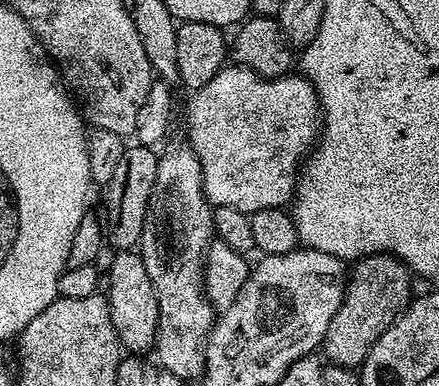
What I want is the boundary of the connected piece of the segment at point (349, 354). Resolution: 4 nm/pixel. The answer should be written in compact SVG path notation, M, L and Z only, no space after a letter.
M374 253L371 257L362 257L353 262L342 302L336 315L332 315L332 323L328 323L326 337L320 346L325 360L331 365L357 370L364 359L368 359L368 351L372 351L376 339L380 339L380 335L392 327L395 319L410 304L410 280L412 274L405 263L389 253Z

